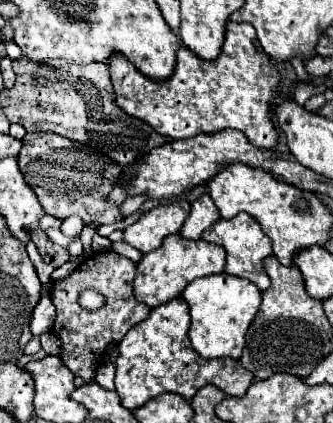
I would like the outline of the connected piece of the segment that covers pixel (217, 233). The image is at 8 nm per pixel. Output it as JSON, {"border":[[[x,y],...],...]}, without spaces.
{"border":[[[240,212],[232,220],[218,220],[216,224],[212,224],[202,234],[202,240],[218,244],[218,246],[222,246],[226,250],[226,268],[224,268],[226,274],[232,274],[232,276],[238,276],[238,278],[246,278],[246,280],[254,282],[256,288],[262,290],[262,292],[270,286],[270,278],[266,276],[264,266],[262,266],[262,260],[272,254],[270,238],[266,238],[266,234],[262,234],[262,228],[254,222],[254,218],[250,214]]]}

